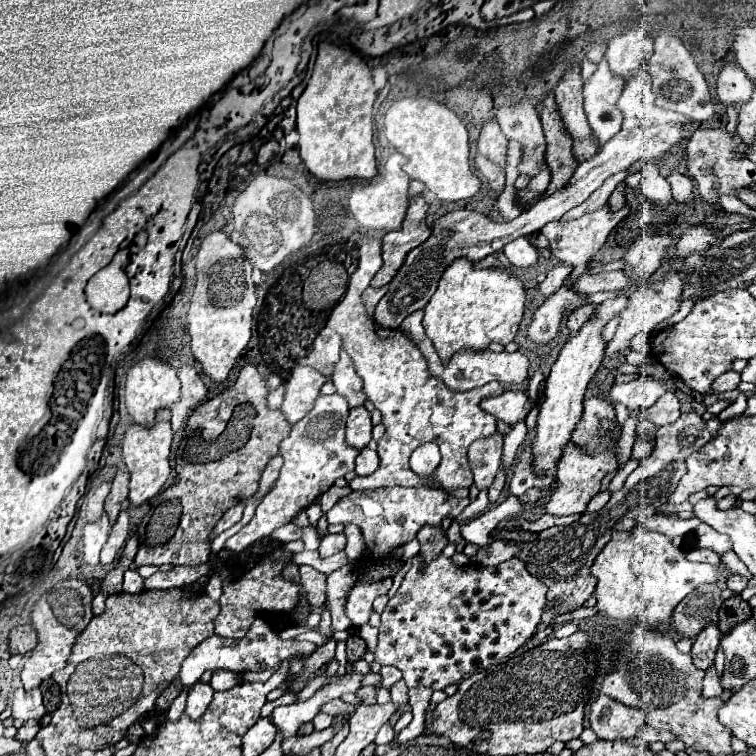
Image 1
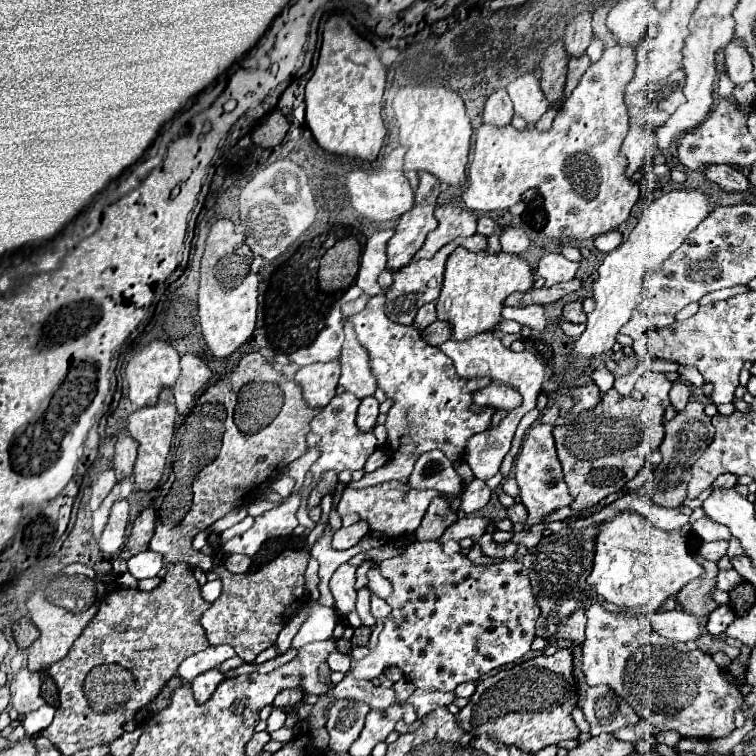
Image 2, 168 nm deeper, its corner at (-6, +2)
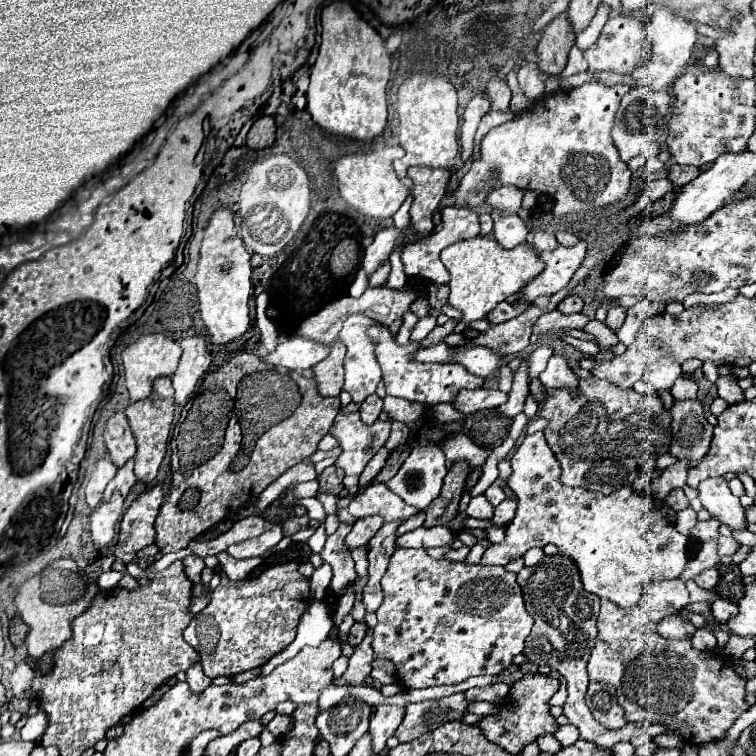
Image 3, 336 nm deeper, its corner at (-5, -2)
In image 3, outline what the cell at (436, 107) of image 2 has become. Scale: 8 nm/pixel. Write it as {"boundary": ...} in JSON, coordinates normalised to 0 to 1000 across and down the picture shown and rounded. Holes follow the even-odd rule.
{"boundary":[[[546,98],[538,103],[525,122],[525,146],[528,146],[528,190],[536,198],[536,206],[522,212],[522,228],[528,235],[538,233],[544,220],[567,220],[567,222],[597,222],[604,206],[604,122],[594,106],[573,98]]]}

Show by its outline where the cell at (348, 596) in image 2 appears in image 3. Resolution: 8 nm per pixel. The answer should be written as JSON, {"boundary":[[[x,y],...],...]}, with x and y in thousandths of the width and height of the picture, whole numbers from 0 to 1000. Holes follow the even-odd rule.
{"boundary":[[[448,690],[448,698],[443,706],[438,706],[433,712],[433,720],[425,730],[425,738],[440,751],[440,767],[438,767],[438,780],[451,786],[459,772],[464,767],[472,765],[470,759],[470,749],[467,749],[467,738],[456,722],[456,709],[462,706],[464,701],[464,693],[456,693],[456,690]]]}

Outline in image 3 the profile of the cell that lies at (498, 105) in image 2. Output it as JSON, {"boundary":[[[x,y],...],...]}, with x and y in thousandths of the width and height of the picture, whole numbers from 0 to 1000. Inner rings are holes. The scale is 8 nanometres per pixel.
{"boundary":[[[657,98],[644,108],[644,124],[652,132],[652,146],[673,146],[673,132],[676,132],[676,116],[671,114],[671,108],[665,103],[660,103]]]}

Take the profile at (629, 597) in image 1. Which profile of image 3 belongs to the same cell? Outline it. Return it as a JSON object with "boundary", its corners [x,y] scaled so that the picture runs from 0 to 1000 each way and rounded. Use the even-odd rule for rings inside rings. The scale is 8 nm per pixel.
{"boundary":[[[708,571],[687,587],[681,601],[676,603],[676,619],[679,624],[673,630],[673,646],[681,651],[687,669],[681,685],[668,696],[668,714],[663,720],[649,720],[642,728],[636,738],[639,749],[671,749],[673,743],[692,738],[692,733],[700,725],[718,725],[721,720],[734,720],[745,735],[755,738],[761,749],[766,749],[769,770],[776,783],[784,783],[792,791],[803,791],[821,804],[843,799],[856,770],[898,765],[898,759],[903,757],[909,746],[909,709],[898,706],[893,693],[874,683],[874,677],[869,675],[869,659],[861,651],[843,653],[835,643],[824,643],[792,659],[792,653],[787,651],[776,651],[771,646],[753,646],[742,640],[742,616],[734,601],[729,598],[726,587],[721,585],[718,571]]]}

